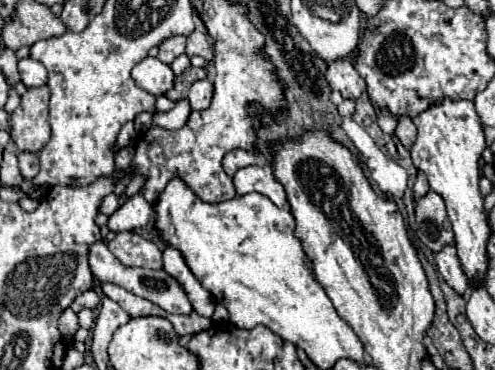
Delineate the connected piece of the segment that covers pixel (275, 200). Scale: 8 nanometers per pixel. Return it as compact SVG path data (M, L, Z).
M270 164L266 166L246 166L240 168L234 174L234 188L240 196L250 194L250 192L260 192L266 198L272 200L272 204L276 204L278 208L286 208L286 192L284 188L274 180L272 176L272 168Z

